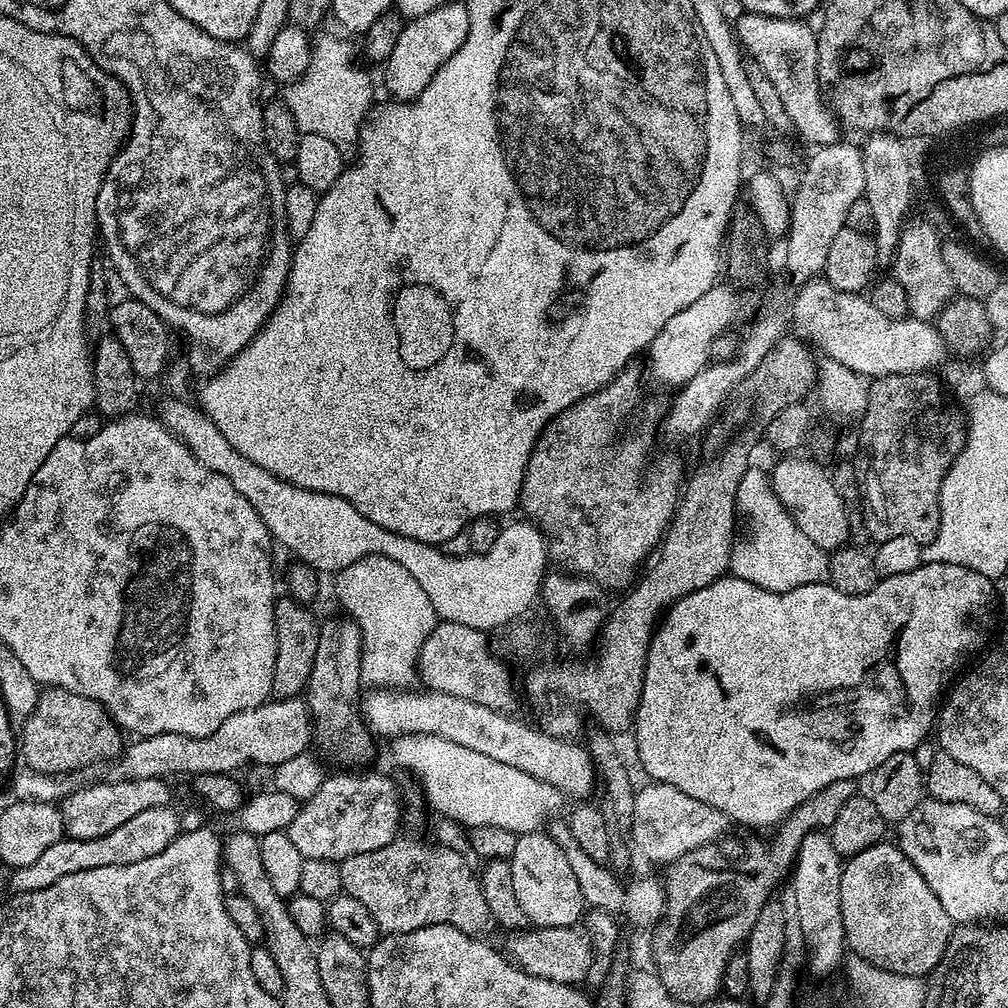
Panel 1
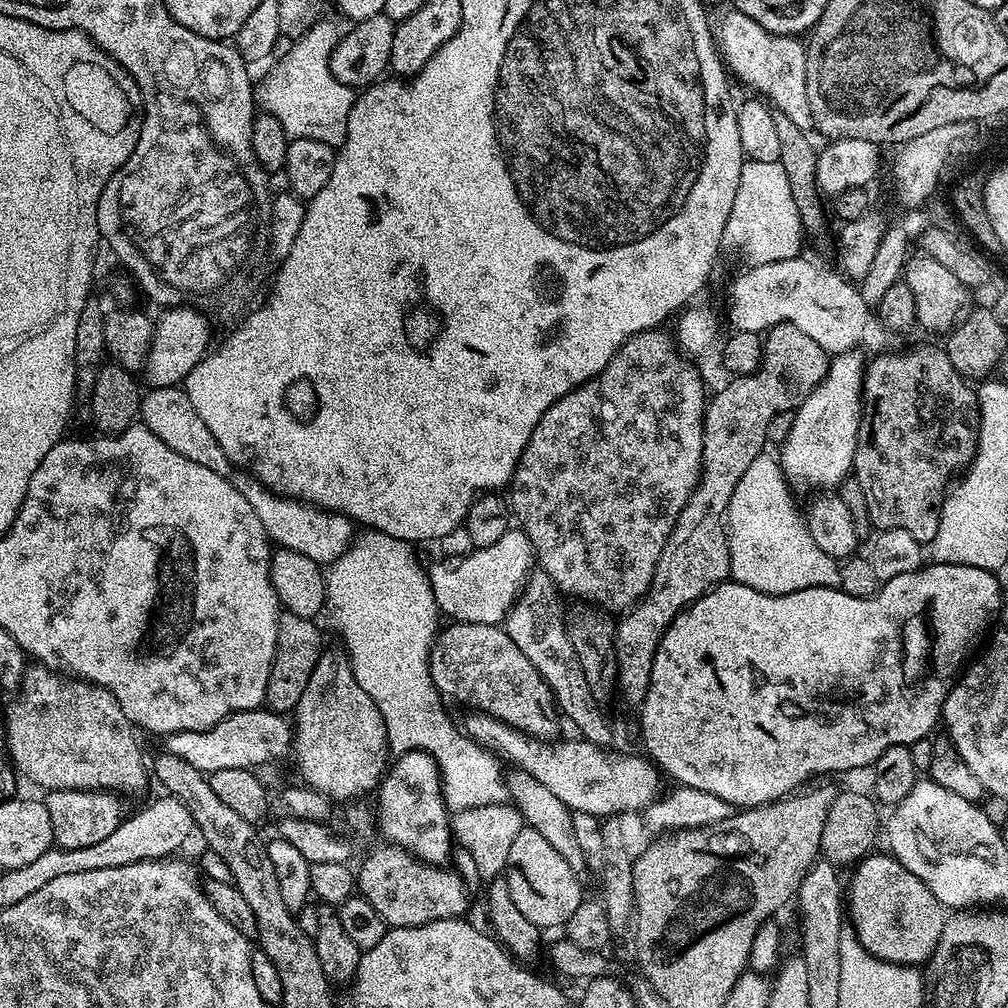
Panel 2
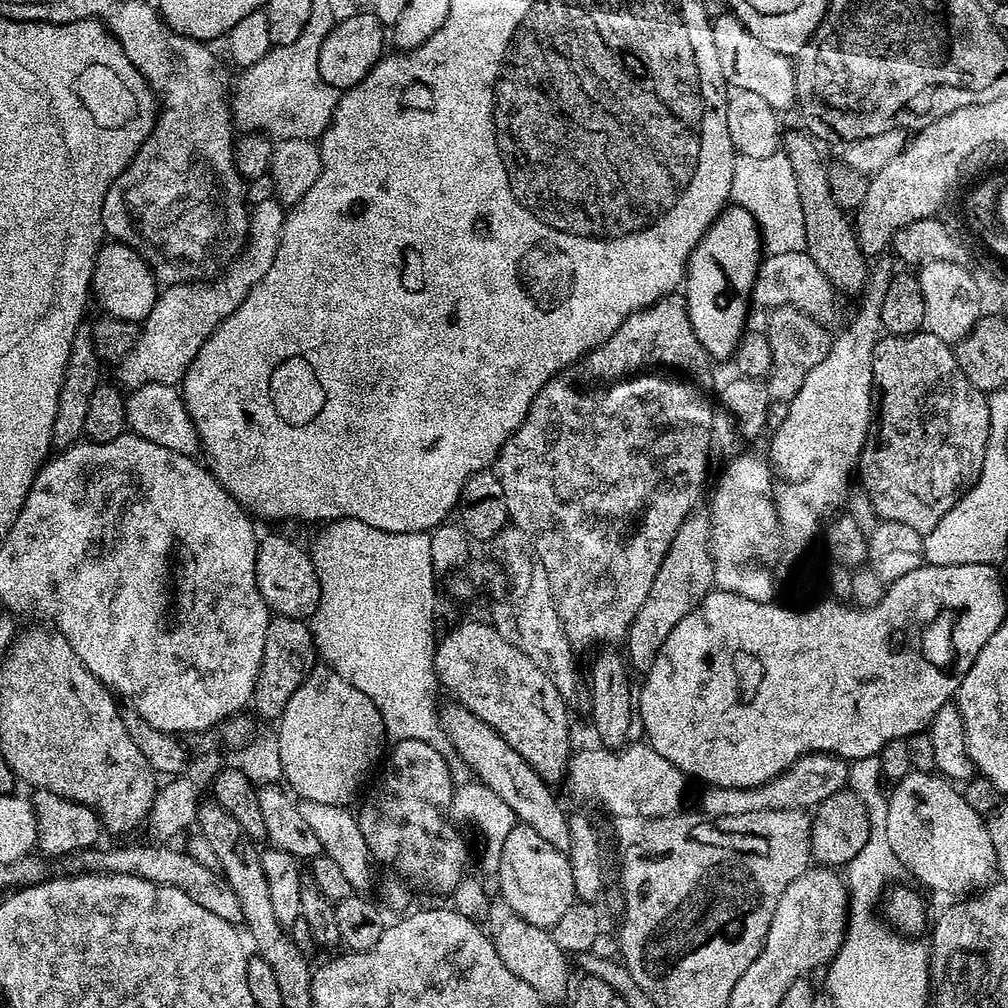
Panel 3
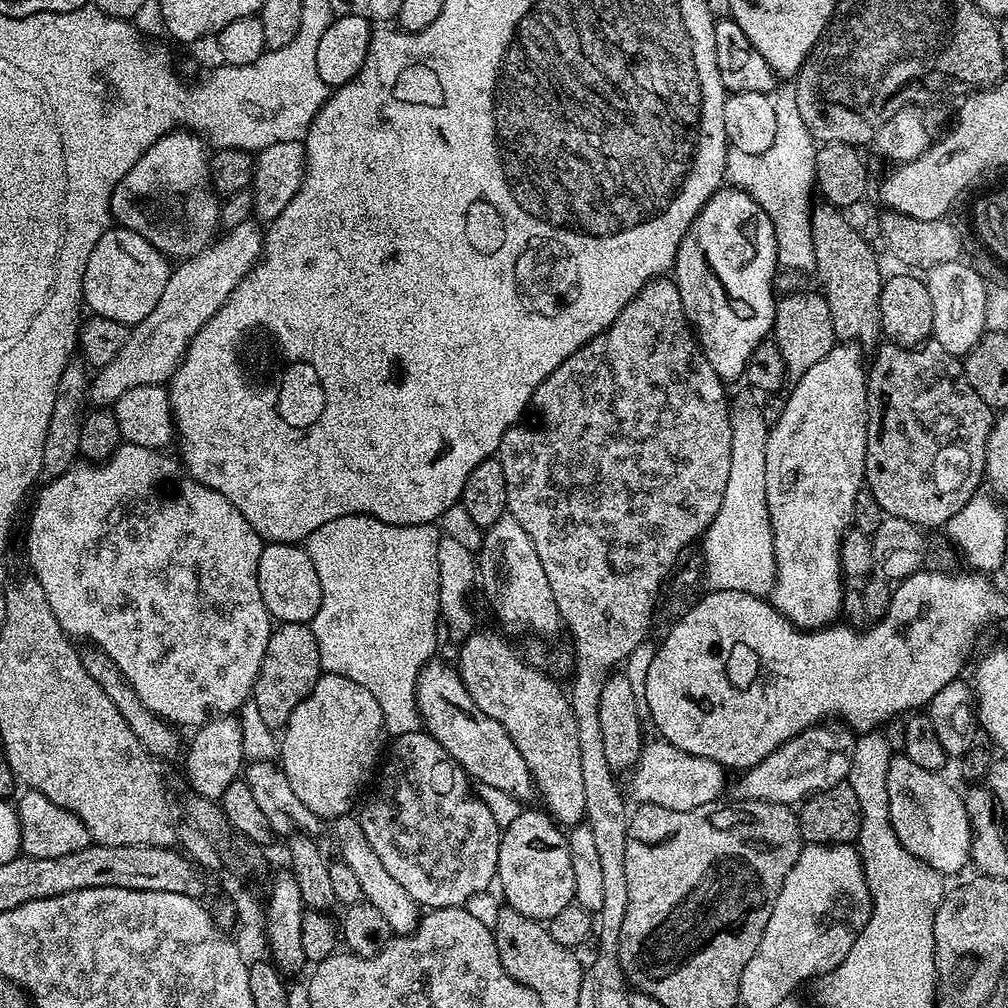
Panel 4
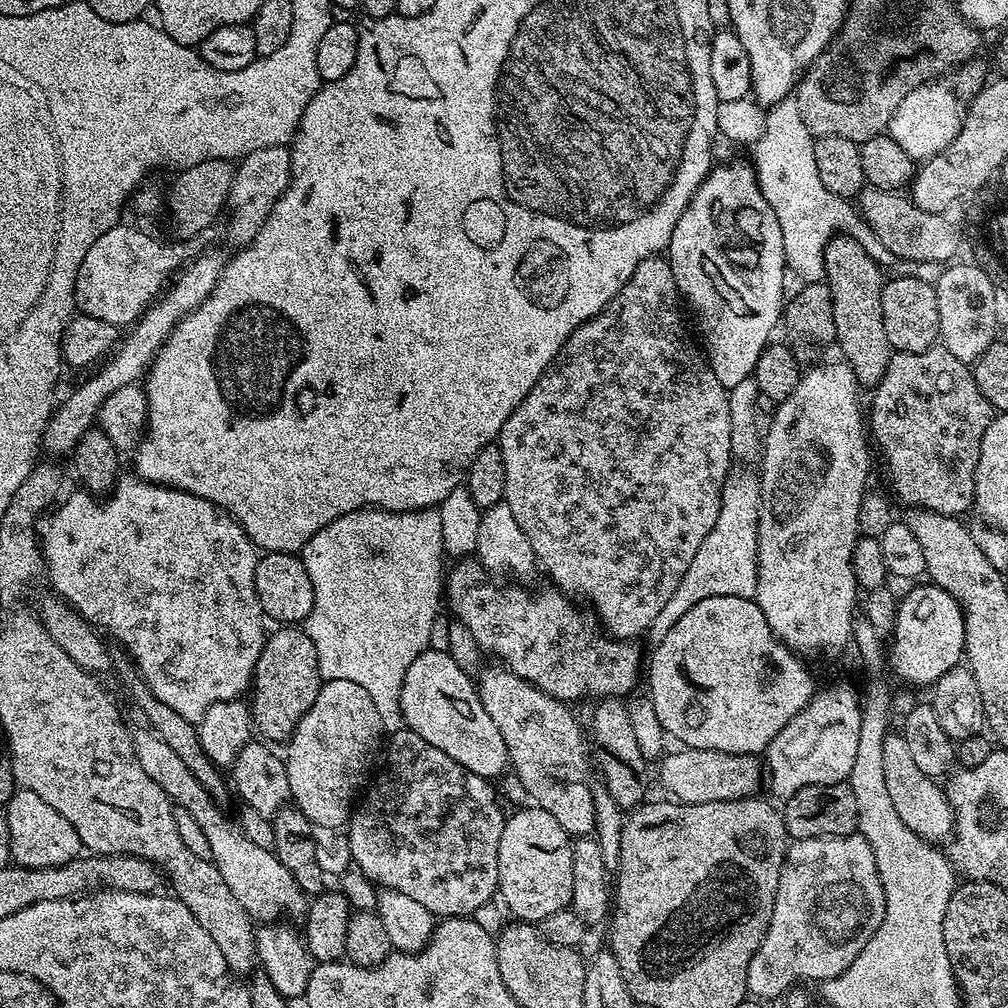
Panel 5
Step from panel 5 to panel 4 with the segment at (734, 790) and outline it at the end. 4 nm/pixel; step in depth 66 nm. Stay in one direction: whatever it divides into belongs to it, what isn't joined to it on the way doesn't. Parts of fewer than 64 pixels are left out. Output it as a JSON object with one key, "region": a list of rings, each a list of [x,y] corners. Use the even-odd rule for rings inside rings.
{"region":[[[663,738],[643,745],[635,768],[631,769],[632,796],[640,804],[662,806],[666,810],[694,810],[698,806],[717,803],[725,795],[726,770],[710,758],[680,752]]]}

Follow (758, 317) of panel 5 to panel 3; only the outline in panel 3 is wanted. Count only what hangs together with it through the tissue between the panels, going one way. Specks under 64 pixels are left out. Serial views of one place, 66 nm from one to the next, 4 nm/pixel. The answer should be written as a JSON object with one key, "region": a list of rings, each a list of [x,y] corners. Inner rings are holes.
{"region":[[[725,207],[719,218],[708,227],[704,239],[690,254],[688,275],[684,277],[682,295],[688,306],[690,326],[713,361],[731,361],[740,347],[748,320],[748,304],[752,285],[760,272],[762,243],[756,220],[744,208]],[[712,260],[716,268],[728,280],[712,280]]]}

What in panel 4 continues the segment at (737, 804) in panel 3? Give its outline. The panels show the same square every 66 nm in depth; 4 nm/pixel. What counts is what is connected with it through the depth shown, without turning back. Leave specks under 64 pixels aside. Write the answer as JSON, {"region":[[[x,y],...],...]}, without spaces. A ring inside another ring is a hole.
{"region":[[[819,724],[787,740],[762,762],[747,769],[736,785],[731,785],[732,800],[760,800],[770,804],[797,805],[814,793],[845,783],[855,744],[853,733],[841,725]]]}

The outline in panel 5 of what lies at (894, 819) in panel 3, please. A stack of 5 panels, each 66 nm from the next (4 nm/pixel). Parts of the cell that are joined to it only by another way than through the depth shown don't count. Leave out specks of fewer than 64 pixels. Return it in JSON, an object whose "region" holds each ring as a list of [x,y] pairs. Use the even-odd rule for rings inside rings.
{"region":[[[890,734],[882,742],[882,763],[886,787],[890,798],[894,801],[894,810],[898,810],[898,816],[914,834],[929,842],[947,841],[953,835],[952,807],[948,801],[947,791],[940,788],[933,777],[922,774],[918,770],[910,749],[906,747],[906,738],[902,734]]]}

